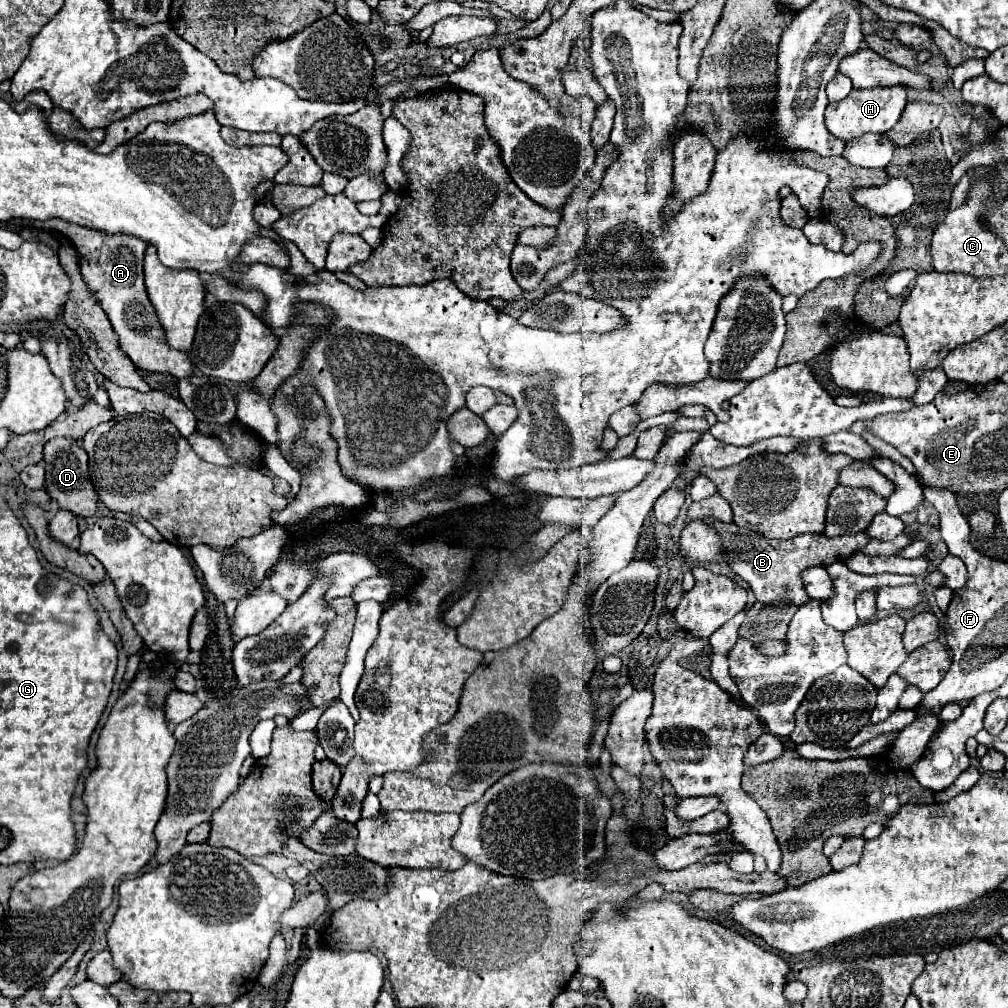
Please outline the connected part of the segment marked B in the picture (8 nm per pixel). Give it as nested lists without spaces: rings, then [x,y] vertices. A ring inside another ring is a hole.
[[[703,517],[703,523],[717,531],[721,537],[721,553],[727,559],[729,569],[749,583],[757,601],[747,611],[747,619],[739,627],[739,637],[759,643],[765,639],[785,639],[787,627],[795,615],[795,611],[809,599],[801,573],[809,567],[829,567],[835,561],[841,561],[843,555],[849,559],[857,551],[863,551],[869,543],[869,535],[865,531],[853,535],[825,537],[821,533],[803,533],[793,539],[769,539],[757,531],[739,527],[735,523],[715,521],[715,517]]]

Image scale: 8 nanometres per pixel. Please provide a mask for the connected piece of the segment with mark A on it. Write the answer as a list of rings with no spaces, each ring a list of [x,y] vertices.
[[[69,225],[69,239],[79,253],[79,267],[83,281],[107,313],[117,337],[119,347],[133,361],[135,367],[145,371],[171,373],[175,377],[189,377],[191,363],[187,353],[175,351],[165,343],[161,325],[157,321],[155,309],[147,297],[143,285],[143,255],[147,249],[145,241],[127,235],[105,235],[93,229],[83,229],[81,225]]]

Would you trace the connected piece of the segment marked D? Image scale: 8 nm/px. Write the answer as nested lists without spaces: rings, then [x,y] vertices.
[[[73,437],[51,439],[45,445],[43,461],[45,461],[45,469],[47,469],[45,489],[47,489],[49,497],[57,499],[61,509],[73,511],[75,515],[81,515],[81,517],[93,517],[97,511],[97,493],[95,493],[95,487],[91,487],[87,453],[81,447],[81,443]]]

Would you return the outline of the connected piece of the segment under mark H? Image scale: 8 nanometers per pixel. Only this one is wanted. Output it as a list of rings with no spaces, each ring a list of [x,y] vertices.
[[[903,85],[873,87],[873,89],[853,89],[849,97],[837,103],[829,103],[825,110],[825,125],[830,133],[844,141],[861,137],[865,133],[889,131],[901,117],[907,103],[907,91]]]

